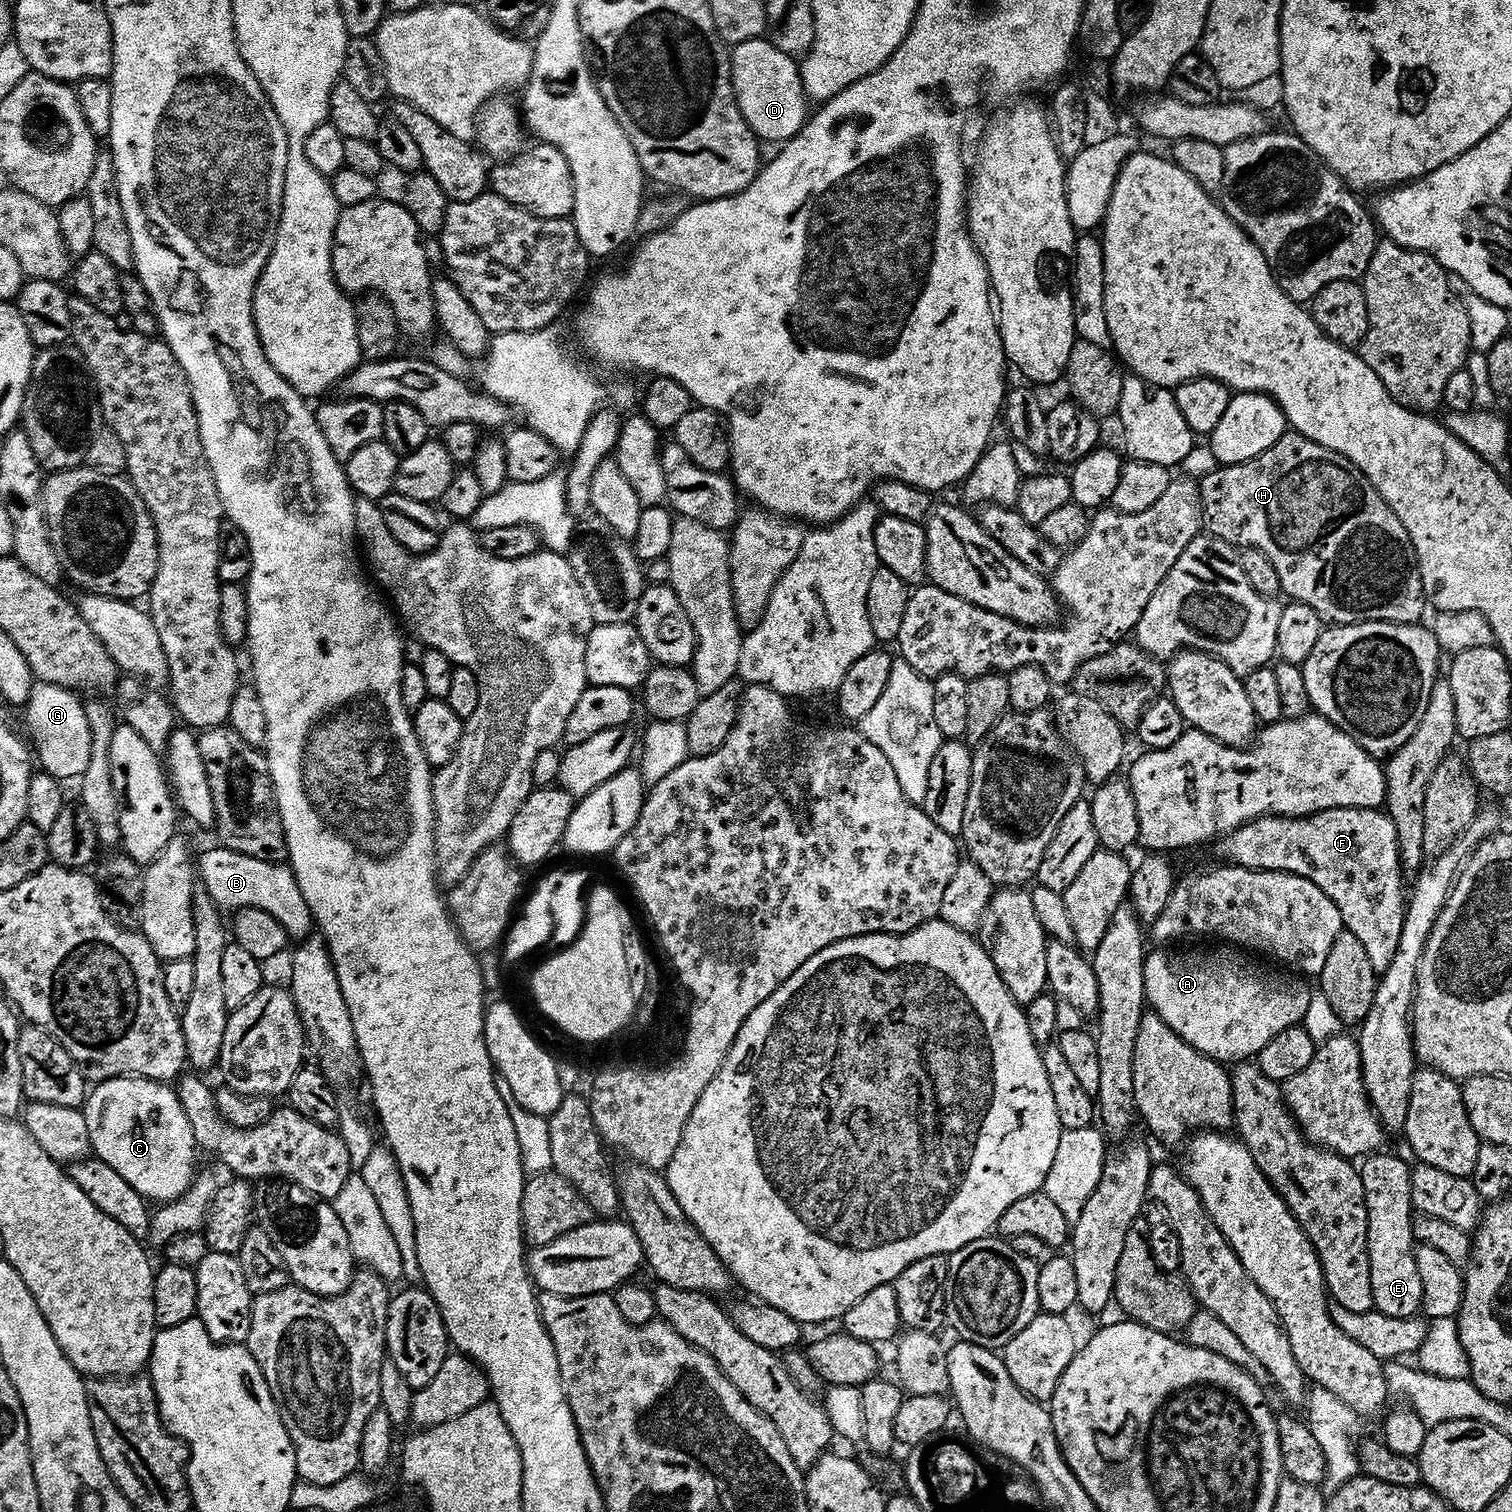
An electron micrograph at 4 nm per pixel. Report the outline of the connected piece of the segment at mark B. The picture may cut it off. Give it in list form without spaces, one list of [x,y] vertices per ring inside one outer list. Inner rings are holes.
[[[223,846],[212,848],[209,852],[199,853],[198,876],[202,887],[210,894],[212,901],[222,910],[257,908],[282,922],[293,941],[303,942],[313,935],[314,921],[310,906],[296,881],[296,874],[284,864],[262,862],[238,854]]]

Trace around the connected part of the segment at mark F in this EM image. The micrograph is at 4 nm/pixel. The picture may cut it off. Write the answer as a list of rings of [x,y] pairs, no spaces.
[[[1335,808],[1319,812],[1316,816],[1303,816],[1295,820],[1285,816],[1264,816],[1251,824],[1228,833],[1219,841],[1221,861],[1238,868],[1255,872],[1289,872],[1306,878],[1322,890],[1338,906],[1344,919],[1345,929],[1362,942],[1377,974],[1390,970],[1398,944],[1402,942],[1406,892],[1406,869],[1400,855],[1398,830],[1387,811],[1374,808]]]

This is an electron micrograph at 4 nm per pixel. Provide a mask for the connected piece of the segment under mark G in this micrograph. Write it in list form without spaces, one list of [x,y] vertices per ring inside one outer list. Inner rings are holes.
[[[37,683],[26,705],[31,747],[39,767],[61,782],[79,781],[86,766],[90,766],[92,735],[86,718],[85,701],[70,688]]]

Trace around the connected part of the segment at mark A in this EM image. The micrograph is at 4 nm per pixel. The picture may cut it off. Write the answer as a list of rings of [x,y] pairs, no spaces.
[[[1153,951],[1146,962],[1146,994],[1151,1011],[1160,1016],[1178,1038],[1194,1046],[1194,1050],[1212,1060],[1219,1060],[1225,1066],[1259,1057],[1261,1050],[1270,1046],[1282,1030],[1303,1025],[1314,995],[1313,989],[1304,984],[1267,988],[1258,977],[1248,976],[1239,951],[1228,951],[1232,952],[1184,952],[1181,956],[1163,956]]]

